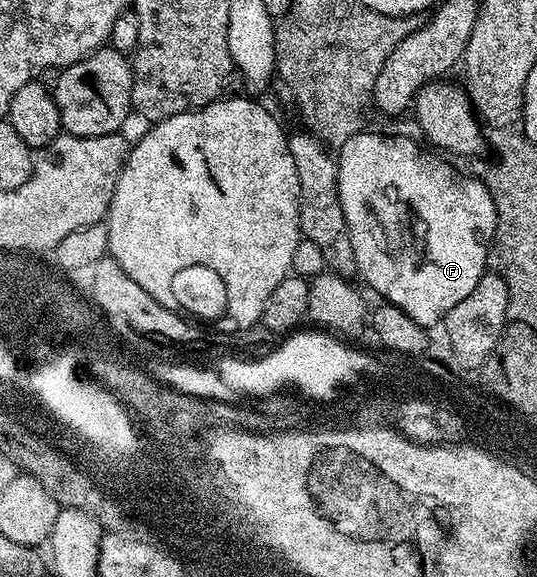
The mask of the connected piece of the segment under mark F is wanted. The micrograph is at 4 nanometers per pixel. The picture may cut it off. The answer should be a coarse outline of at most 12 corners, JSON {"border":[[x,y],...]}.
{"border":[[404,134],[338,147],[363,285],[420,326],[489,269],[487,185]]}

